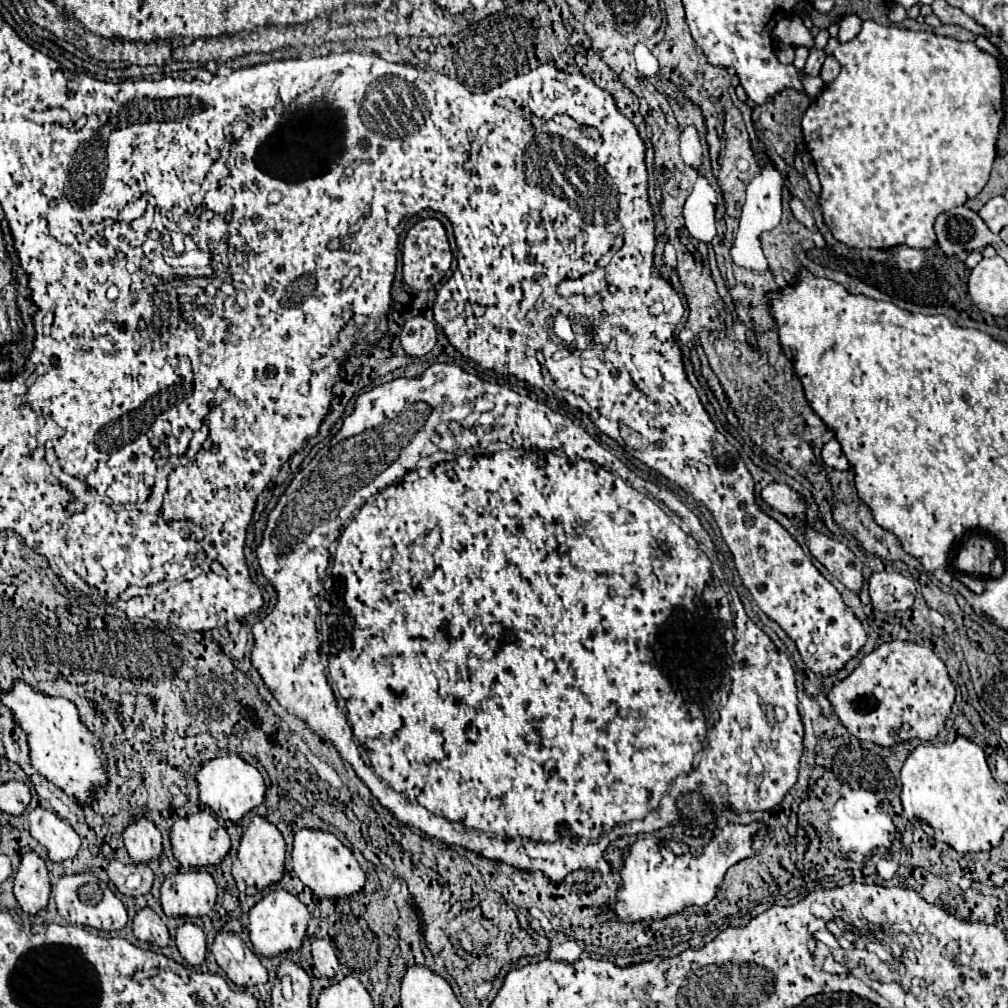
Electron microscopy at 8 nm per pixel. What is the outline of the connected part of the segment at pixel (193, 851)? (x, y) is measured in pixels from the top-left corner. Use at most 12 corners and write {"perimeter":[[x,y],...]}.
{"perimeter":[[205,812],[171,826],[185,868],[217,866],[231,848],[225,828]]}

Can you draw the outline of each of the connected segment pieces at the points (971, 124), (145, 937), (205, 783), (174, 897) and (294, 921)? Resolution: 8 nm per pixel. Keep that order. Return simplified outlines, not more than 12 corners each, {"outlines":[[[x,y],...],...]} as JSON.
{"outlines":[[[863,20],[803,116],[835,240],[935,244],[989,180],[997,60]],[[151,908],[133,918],[139,942],[169,944],[167,926]],[[237,754],[197,772],[201,802],[239,824],[263,804],[261,772]],[[201,870],[161,884],[167,916],[205,916],[217,884]],[[283,888],[249,912],[253,950],[265,958],[303,944],[311,914]]]}

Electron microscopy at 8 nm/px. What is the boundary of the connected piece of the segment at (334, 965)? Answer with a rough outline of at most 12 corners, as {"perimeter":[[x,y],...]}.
{"perimeter":[[313,940],[315,968],[321,976],[335,978],[339,972],[333,944]]}

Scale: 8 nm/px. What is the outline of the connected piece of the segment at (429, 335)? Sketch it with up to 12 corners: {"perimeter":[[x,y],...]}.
{"perimeter":[[420,314],[399,338],[407,356],[425,356],[437,342],[435,324]]}

